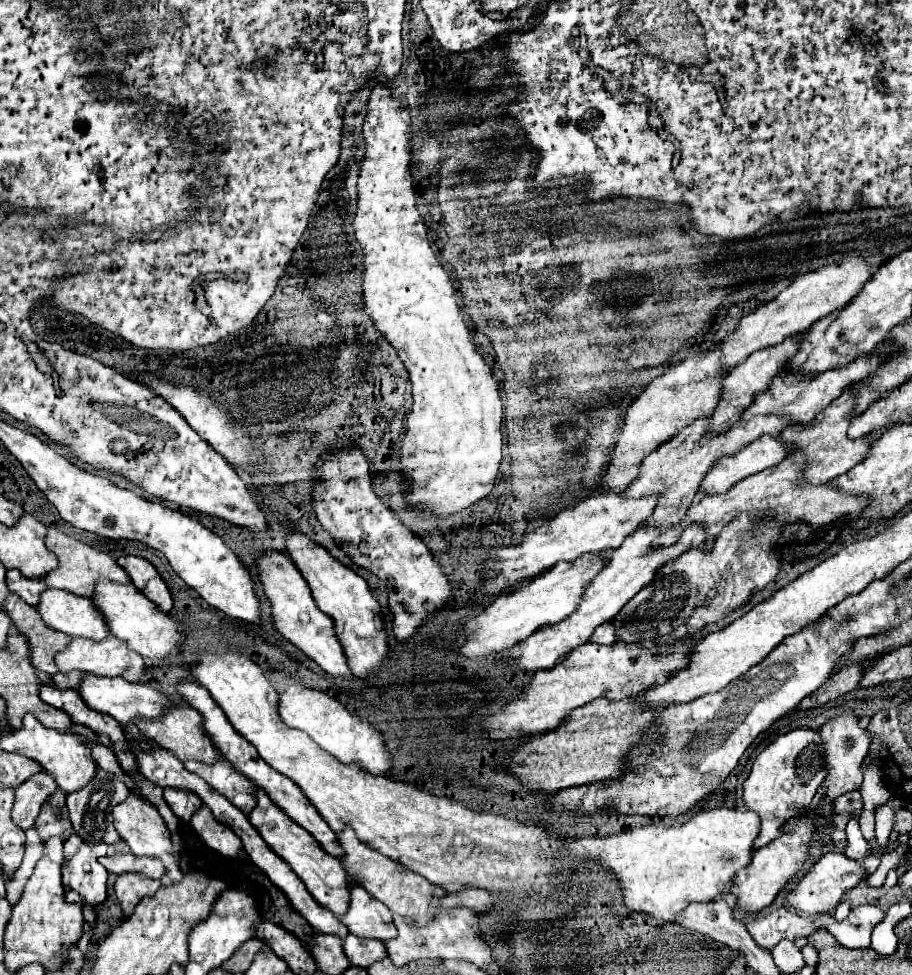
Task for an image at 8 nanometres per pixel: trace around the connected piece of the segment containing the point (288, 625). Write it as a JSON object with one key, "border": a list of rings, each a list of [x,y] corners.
{"border":[[[265,550],[263,558],[259,560],[259,578],[263,582],[263,590],[267,598],[273,604],[273,624],[275,628],[299,650],[303,650],[313,662],[317,662],[327,674],[351,680],[353,674],[347,664],[347,656],[343,652],[343,646],[335,634],[335,622],[331,616],[323,614],[309,590],[309,584],[301,576],[301,572],[295,568],[295,564],[277,550]]]}

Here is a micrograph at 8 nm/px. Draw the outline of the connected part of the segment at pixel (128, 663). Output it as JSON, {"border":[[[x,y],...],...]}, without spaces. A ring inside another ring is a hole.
{"border":[[[109,634],[105,640],[95,642],[89,638],[73,638],[71,644],[55,654],[55,664],[61,672],[71,672],[71,670],[79,670],[83,674],[95,674],[95,676],[109,676],[115,678],[121,674],[123,680],[127,682],[137,682],[141,680],[143,672],[145,672],[145,662],[137,652],[131,652],[131,648],[127,644],[123,644],[123,640],[115,638],[113,634]]]}

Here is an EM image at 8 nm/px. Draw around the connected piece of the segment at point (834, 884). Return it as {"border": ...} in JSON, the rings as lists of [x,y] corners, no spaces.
{"border":[[[827,852],[825,856],[819,858],[819,862],[805,874],[805,878],[793,888],[789,898],[785,900],[785,906],[797,908],[807,914],[833,914],[835,906],[841,900],[841,894],[847,888],[855,888],[859,880],[867,880],[869,872],[863,862],[851,860],[841,852]]]}

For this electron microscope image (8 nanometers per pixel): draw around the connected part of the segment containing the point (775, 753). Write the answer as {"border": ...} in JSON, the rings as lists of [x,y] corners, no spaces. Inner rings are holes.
{"border":[[[793,728],[781,734],[773,744],[769,744],[755,760],[749,778],[743,784],[743,800],[749,810],[757,812],[761,818],[761,832],[755,840],[755,848],[761,848],[781,836],[781,826],[787,818],[797,816],[793,806],[807,810],[813,804],[817,790],[827,778],[825,744],[821,732],[815,728]]]}

